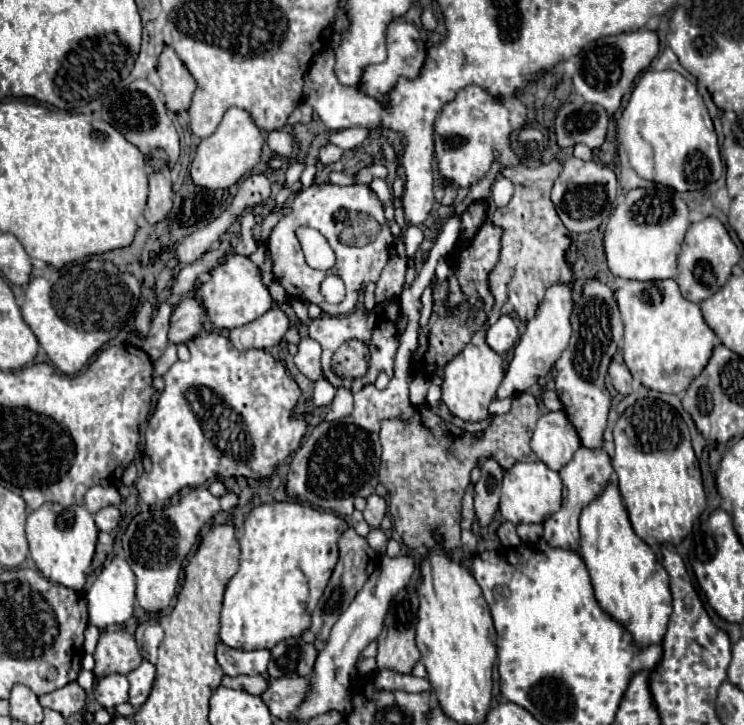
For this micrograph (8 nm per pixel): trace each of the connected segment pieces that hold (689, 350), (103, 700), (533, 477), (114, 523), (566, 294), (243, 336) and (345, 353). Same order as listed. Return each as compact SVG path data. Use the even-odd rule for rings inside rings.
M626 281L626 285L616 291L616 301L624 322L622 355L632 377L638 379L642 385L646 385L648 389L660 393L678 395L686 391L688 385L706 367L716 341L716 333L702 319L700 307L696 303L686 301L686 319L682 319L678 315L682 313L678 311L678 299L666 301L654 281L648 283ZM668 303L672 303L674 309L668 309ZM650 335L654 337L660 335L658 337L660 341L644 341L644 339L652 339ZM680 369L692 373L684 373Z
M108 675L106 679L98 679L94 693L98 703L104 709L112 709L120 703L128 703L128 691L130 691L130 683L124 675Z
M542 461L534 463L516 463L504 473L502 497L500 497L500 513L506 521L518 523L544 523L550 515L560 509L562 503L562 479L556 471L548 469ZM526 471L526 475L524 475Z
M104 507L104 509L100 509L100 511L94 515L94 521L96 521L96 527L98 527L100 531L110 533L110 531L114 531L114 529L118 527L118 523L120 523L120 511L118 511L118 507Z
M574 281L556 283L556 285L546 289L546 295L544 295L544 299L540 301L540 305L536 309L534 319L528 321L526 331L524 331L522 339L518 341L518 345L514 349L512 363L506 369L504 381L500 383L500 389L496 393L498 401L530 389L536 383L536 377L546 375L552 369L552 365L556 363L556 359L562 355L562 351L568 347L570 335L572 335L572 325L570 325L572 307L574 307L572 291L574 291Z
M274 307L252 323L230 329L228 337L236 349L272 349L282 343L288 327L288 315L280 307Z
M346 341L334 353L334 371L342 377L364 375L368 367L368 347L362 341Z

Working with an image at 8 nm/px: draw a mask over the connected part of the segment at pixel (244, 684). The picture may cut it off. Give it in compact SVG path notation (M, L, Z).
M224 675L222 685L228 689L242 689L250 695L262 695L268 689L268 681L262 675L238 675L238 677L228 677Z

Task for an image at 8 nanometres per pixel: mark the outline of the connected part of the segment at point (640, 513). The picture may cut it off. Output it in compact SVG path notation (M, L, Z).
M640 399L632 407L628 407L620 423L616 423L614 443L616 443L616 455L612 457L612 467L618 473L620 495L624 499L624 505L626 505L626 511L628 511L628 517L636 535L648 545L682 543L682 539L692 531L694 521L706 509L706 495L702 487L698 459L690 445L688 427L678 415L678 411L660 399Z

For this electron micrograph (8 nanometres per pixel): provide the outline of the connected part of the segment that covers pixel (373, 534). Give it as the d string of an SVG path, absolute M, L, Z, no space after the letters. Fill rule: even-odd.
M372 529L370 533L368 533L368 545L376 551L376 553L380 553L380 555L384 555L386 553L386 543L388 543L388 535L382 531L382 529Z

